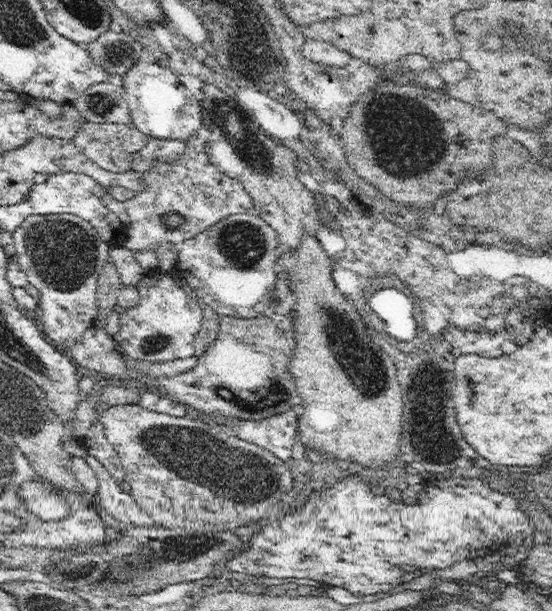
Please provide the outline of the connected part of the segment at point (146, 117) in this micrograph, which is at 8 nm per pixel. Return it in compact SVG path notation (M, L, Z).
M135 62L123 75L123 85L132 125L142 133L158 139L185 141L197 132L202 123L201 104L189 89L181 84L176 67L169 63Z

